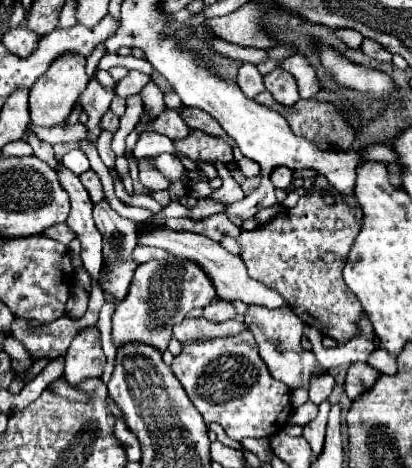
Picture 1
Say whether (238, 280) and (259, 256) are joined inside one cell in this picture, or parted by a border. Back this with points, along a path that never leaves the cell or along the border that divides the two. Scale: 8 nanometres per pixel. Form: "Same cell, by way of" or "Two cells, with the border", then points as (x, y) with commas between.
Two cells, with the border (239, 255), (247, 267), (248, 275), (253, 280), (258, 280), (267, 288), (279, 294)

